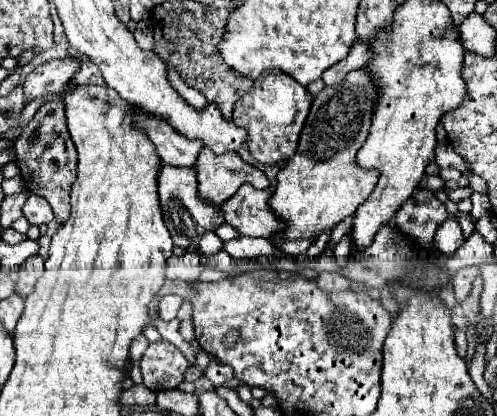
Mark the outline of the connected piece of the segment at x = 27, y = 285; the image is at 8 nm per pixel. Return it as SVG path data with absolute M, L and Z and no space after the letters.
M31 256L19 272L19 282L15 286L15 292L19 292L21 296L29 296L33 292L33 284L37 282L37 278L43 272L43 258L41 256Z

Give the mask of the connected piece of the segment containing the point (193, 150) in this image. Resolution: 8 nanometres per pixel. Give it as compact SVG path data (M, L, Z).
M141 116L137 120L137 124L147 132L151 142L157 146L157 152L165 164L177 166L177 168L195 166L197 156L205 146L203 140L187 140L185 136L175 132L171 124L161 122L157 118L153 120L153 118Z

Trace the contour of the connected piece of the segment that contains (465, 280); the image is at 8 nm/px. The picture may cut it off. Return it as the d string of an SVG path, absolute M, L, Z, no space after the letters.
M467 266L467 268L457 270L457 274L453 276L453 290L455 290L457 302L463 302L469 296L471 284L473 284L473 280L475 280L477 274L479 274L477 266Z

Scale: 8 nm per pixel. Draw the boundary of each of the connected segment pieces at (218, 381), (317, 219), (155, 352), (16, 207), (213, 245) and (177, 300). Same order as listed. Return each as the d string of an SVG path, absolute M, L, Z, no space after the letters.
M211 358L209 366L205 368L205 376L207 376L215 386L221 386L221 384L225 384L225 382L229 382L229 380L233 378L233 370L231 370L227 364L219 362L217 358Z
M357 68L349 72L341 84L327 86L313 98L313 106L307 116L305 128L301 132L297 152L279 170L277 186L271 198L273 212L287 224L281 238L319 236L327 228L333 228L335 224L339 224L343 218L353 216L355 210L363 204L363 200L373 192L379 180L379 172L361 168L355 160L355 154L363 146L365 138L369 136L375 104L377 104L377 86L373 84L373 80L369 80L369 72L365 72L365 68Z
M161 340L149 344L139 360L139 368L143 374L143 384L149 390L159 392L177 388L183 382L183 374L189 368L189 362L179 348Z
M61 100L47 102L37 110L33 120L25 126L23 134L15 140L15 152L17 152L17 162L19 162L21 176L23 176L27 190L21 190L13 196L3 198L1 226L9 228L17 218L23 216L21 208L23 208L29 192L43 196L49 202L49 206L53 208L55 220L63 224L69 218L69 190L77 176L77 152L75 152L75 144L69 136L67 124L65 124L65 106L61 104Z
M209 232L207 236L203 236L201 238L201 242L199 242L199 250L203 252L203 254L215 254L215 252L219 252L221 250L221 246L223 246L223 242L219 240L219 236L213 232Z
M173 294L163 296L161 302L159 302L159 318L163 318L165 322L173 320L177 316L177 310L179 310L181 302L183 302L181 296L173 296Z

